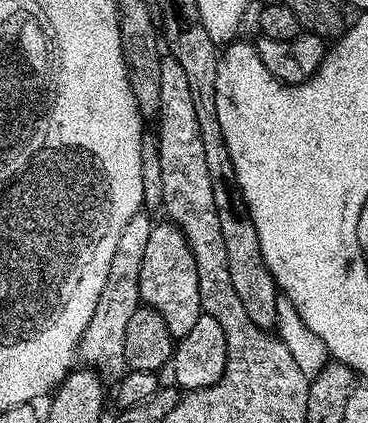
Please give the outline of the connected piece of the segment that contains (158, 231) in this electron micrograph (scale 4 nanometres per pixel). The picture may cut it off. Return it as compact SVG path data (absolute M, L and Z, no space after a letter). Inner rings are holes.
M172 221L154 222L151 237L143 253L143 265L139 268L139 293L142 304L167 321L174 340L183 338L203 314L199 301L199 273L195 273L195 257L187 237Z

